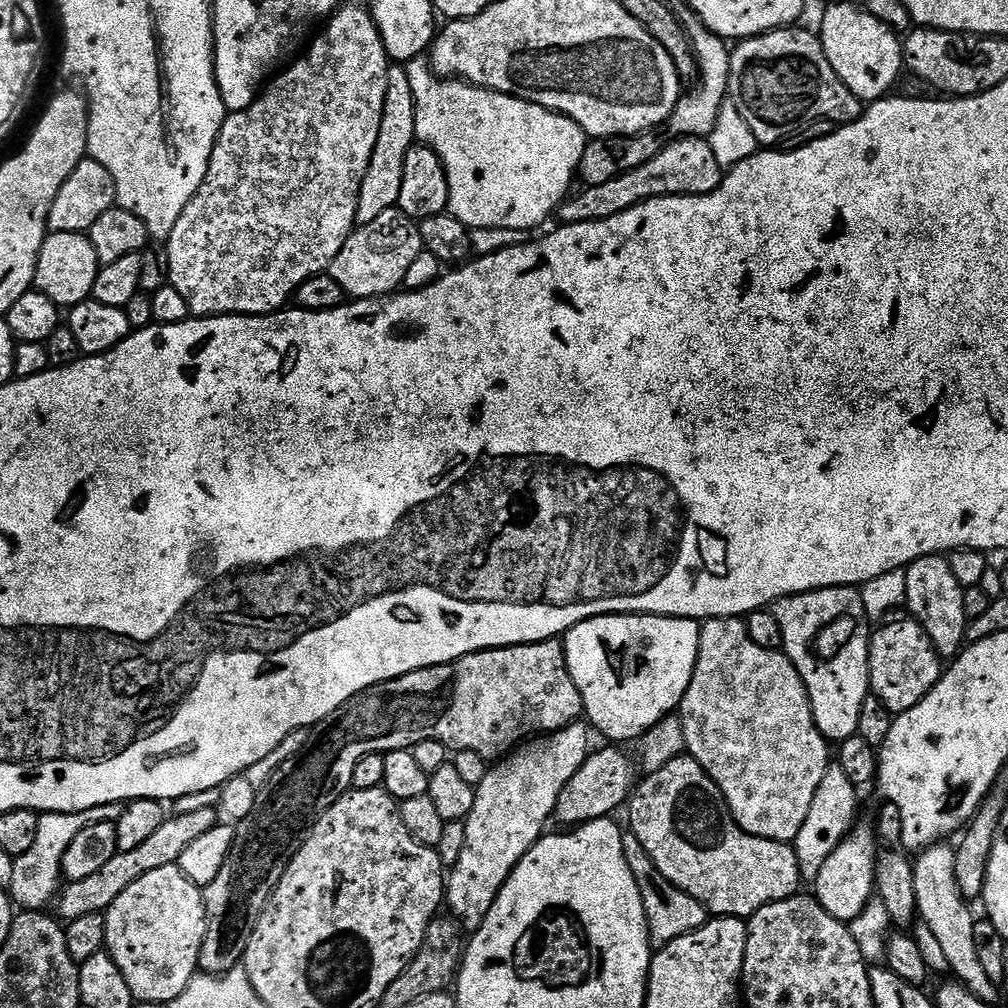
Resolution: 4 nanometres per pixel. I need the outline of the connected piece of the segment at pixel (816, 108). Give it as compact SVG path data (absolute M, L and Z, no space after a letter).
M801 26L775 28L773 32L764 32L761 36L750 36L741 40L731 49L730 78L728 79L728 95L730 102L746 118L750 130L754 130L754 138L758 138L761 146L776 146L783 136L791 134L795 128L803 124L812 124L815 120L833 120L833 125L853 124L864 114L865 105L838 78L834 66L824 53L824 47L815 31L807 32Z

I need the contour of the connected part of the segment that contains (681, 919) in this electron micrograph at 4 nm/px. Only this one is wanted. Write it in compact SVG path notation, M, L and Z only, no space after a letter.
M630 830L624 832L622 846L626 854L626 866L630 866L630 874L634 874L634 882L638 882L638 894L642 894L642 906L646 910L646 922L648 923L648 940L653 949L664 948L670 942L682 938L691 932L697 932L704 924L708 923L710 913L690 894L678 890L674 882L662 878L658 866L646 854L642 842Z

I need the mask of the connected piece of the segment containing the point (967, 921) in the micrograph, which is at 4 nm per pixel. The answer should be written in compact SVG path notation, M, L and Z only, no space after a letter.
M941 842L925 848L915 857L913 868L914 892L917 894L917 910L919 919L930 926L930 931L938 938L943 953L949 963L949 973L959 983L970 990L989 1006L995 1005L998 986L986 978L986 970L982 962L978 962L978 950L974 950L974 926L977 917L972 916L969 901L958 890L958 880L954 874L956 850L951 843Z

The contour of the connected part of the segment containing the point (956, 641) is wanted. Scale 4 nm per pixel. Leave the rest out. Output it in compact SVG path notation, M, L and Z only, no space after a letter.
M947 555L923 556L908 565L904 604L912 611L909 612L911 619L922 626L941 658L955 658L960 655L966 640L969 618L964 605L964 589L958 578L954 578Z

